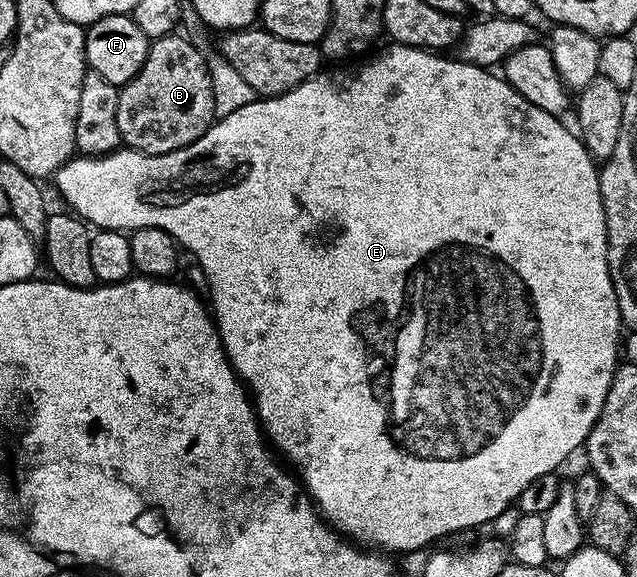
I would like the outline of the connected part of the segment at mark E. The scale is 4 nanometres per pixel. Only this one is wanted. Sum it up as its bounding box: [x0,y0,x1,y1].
[53,43,621,554]

